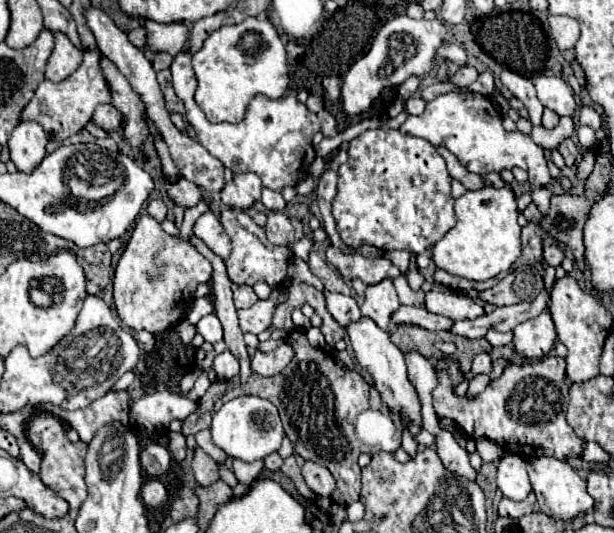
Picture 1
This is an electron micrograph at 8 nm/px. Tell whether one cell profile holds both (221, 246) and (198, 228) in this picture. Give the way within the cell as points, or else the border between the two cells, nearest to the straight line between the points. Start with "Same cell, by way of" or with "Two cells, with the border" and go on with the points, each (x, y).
Same cell, by way of (210, 237)

